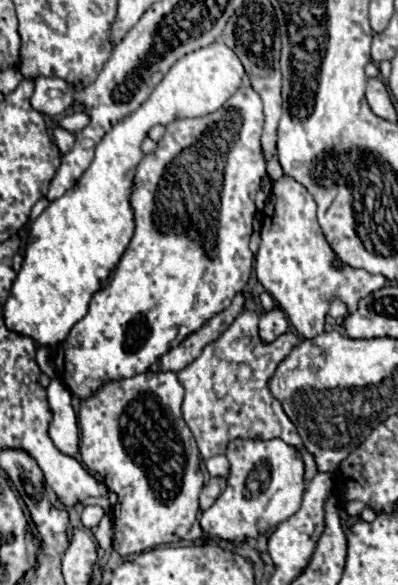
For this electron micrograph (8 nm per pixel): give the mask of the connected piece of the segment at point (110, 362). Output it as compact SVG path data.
M242 85L226 101L226 105L220 107L218 111L204 115L204 117L198 117L198 119L176 119L176 121L172 121L166 127L166 135L158 141L158 149L150 155L144 155L144 159L136 167L136 177L134 177L136 189L134 189L132 199L130 199L132 209L134 209L134 219L136 219L134 237L132 237L130 245L126 247L126 251L122 253L122 257L116 265L114 277L108 281L108 285L104 285L98 293L94 293L88 313L70 329L70 335L58 347L58 357L56 357L58 377L76 397L86 399L88 395L92 395L92 391L96 391L96 387L100 387L100 383L106 383L108 379L122 379L122 377L132 377L136 373L148 371L164 355L164 351L180 345L192 331L198 331L210 317L218 315L224 307L228 307L228 303L234 299L236 291L242 291L246 287L248 277L252 273L252 261L255 259L252 251L248 249L248 241L250 241L250 235L252 235L252 219L254 219L254 211L256 211L254 195L260 191L262 177L266 175L266 159L264 159L264 153L262 153L262 147L260 147L262 125L264 125L262 99L252 87Z

